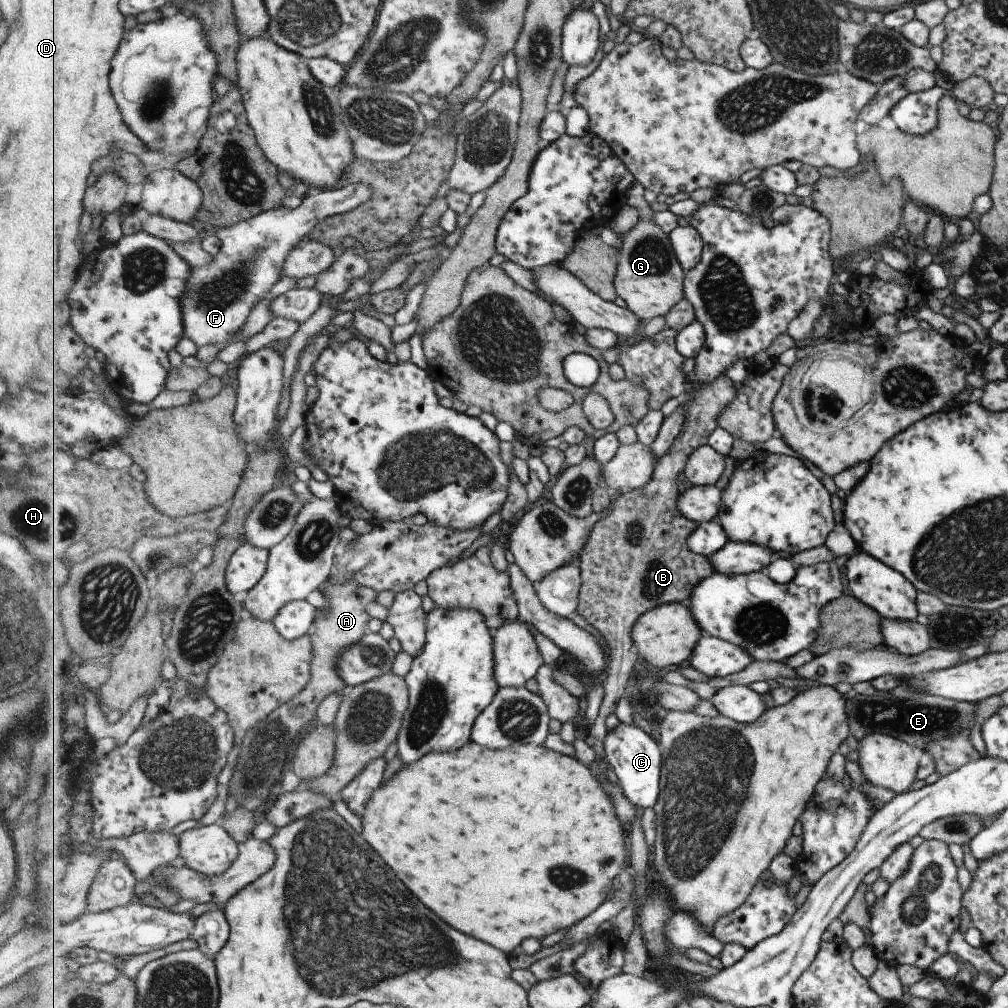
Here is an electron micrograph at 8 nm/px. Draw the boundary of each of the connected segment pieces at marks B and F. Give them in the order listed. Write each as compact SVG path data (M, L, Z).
M691 371L687 376L691 388L686 392L686 405L680 404L685 408L685 424L682 434L671 446L669 454L665 454L659 460L659 464L654 470L654 477L646 485L643 485L641 489L623 491L621 496L617 496L616 504L613 504L611 512L595 524L580 556L583 584L580 586L581 592L578 596L577 612L601 633L610 648L607 675L602 682L603 697L594 723L588 728L583 740L595 753L595 760L588 767L597 780L599 780L597 762L607 761L604 755L604 739L608 733L605 720L608 715L614 712L621 694L627 692L629 680L631 680L631 676L637 674L637 668L641 662L638 652L631 650L633 644L635 645L631 636L631 630L635 626L635 622L648 610L653 610L664 604L686 603L691 606L695 586L717 573L714 562L711 562L709 557L697 554L690 549L689 537L697 530L699 523L693 522L679 510L677 482L679 482L679 474L686 469L691 454L698 448L709 444L710 436L719 427L719 417L722 416L723 410L726 410L727 406L730 406L731 402L737 398L738 384L725 374L721 374L711 384L700 386L699 382L695 382L693 376L695 376L694 371Z
M357 182L334 191L318 191L307 198L302 199L302 203L295 209L283 207L277 210L268 210L251 218L251 220L243 220L227 228L206 229L207 234L214 234L221 241L217 258L211 262L211 266L201 266L201 268L193 267L191 270L191 278L187 282L187 292L182 296L183 326L185 326L185 338L194 341L197 347L207 346L207 344L215 344L225 348L245 326L247 318L249 318L253 308L271 292L271 288L283 277L283 266L287 256L291 254L291 250L314 232L314 228L327 218L337 216L337 214L347 214L351 210L357 210L359 206L367 204L371 198L375 196L375 187L364 182Z

